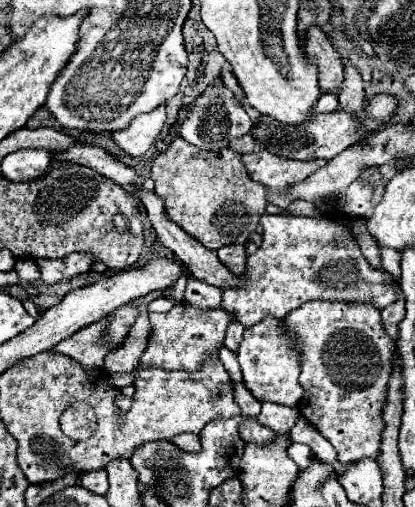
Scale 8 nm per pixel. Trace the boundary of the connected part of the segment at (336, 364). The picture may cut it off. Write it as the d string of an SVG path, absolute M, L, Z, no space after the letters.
M308 301L300 309L288 313L280 319L282 333L292 341L292 349L300 361L300 385L304 397L298 403L302 417L312 423L336 449L340 463L350 463L358 459L380 455L380 441L384 431L384 401L388 381L392 377L392 359L396 355L396 341L388 337L380 311L372 305L352 305L352 303L330 303L330 301Z

